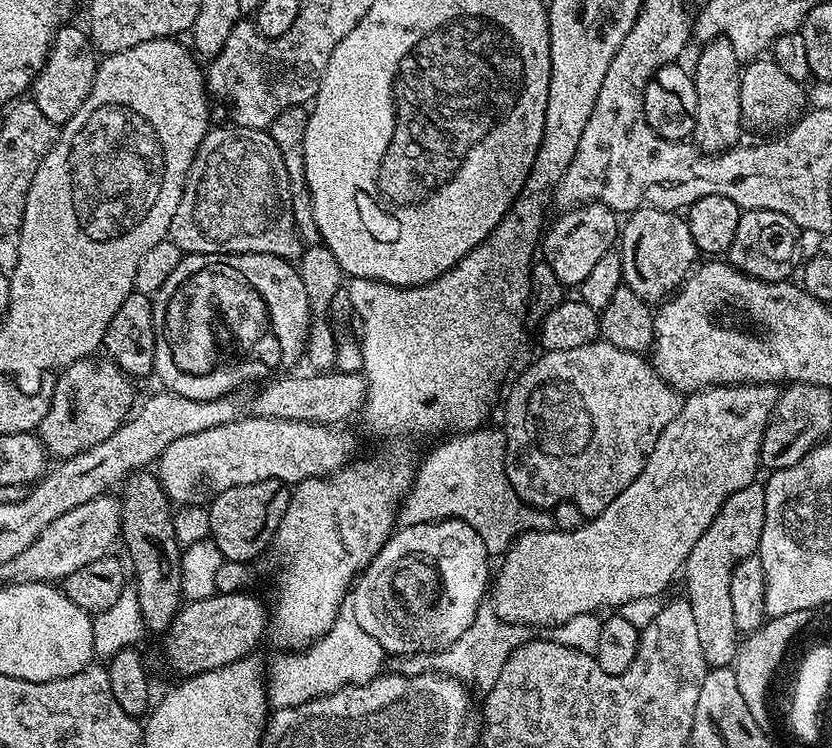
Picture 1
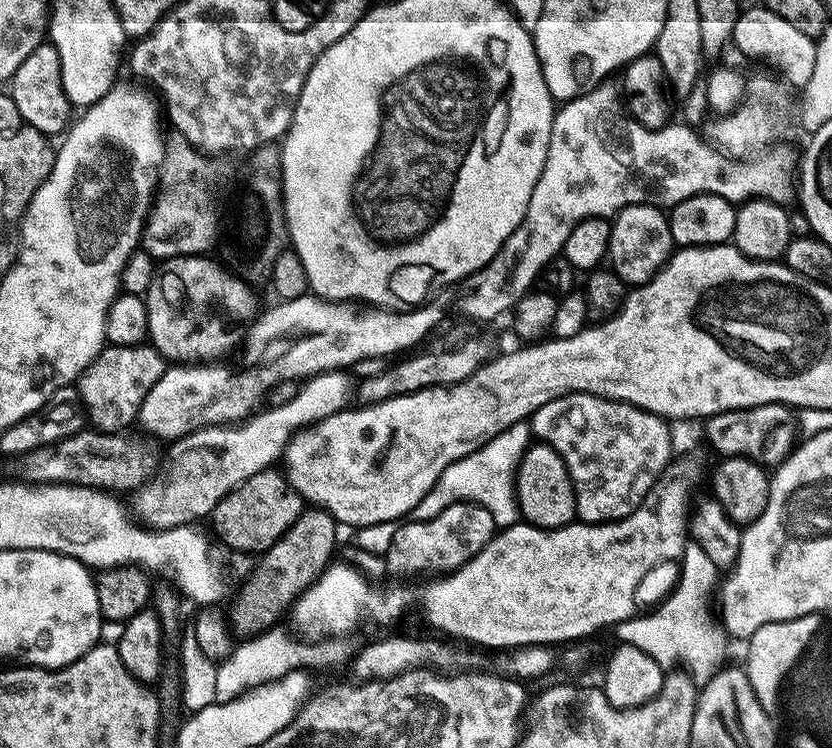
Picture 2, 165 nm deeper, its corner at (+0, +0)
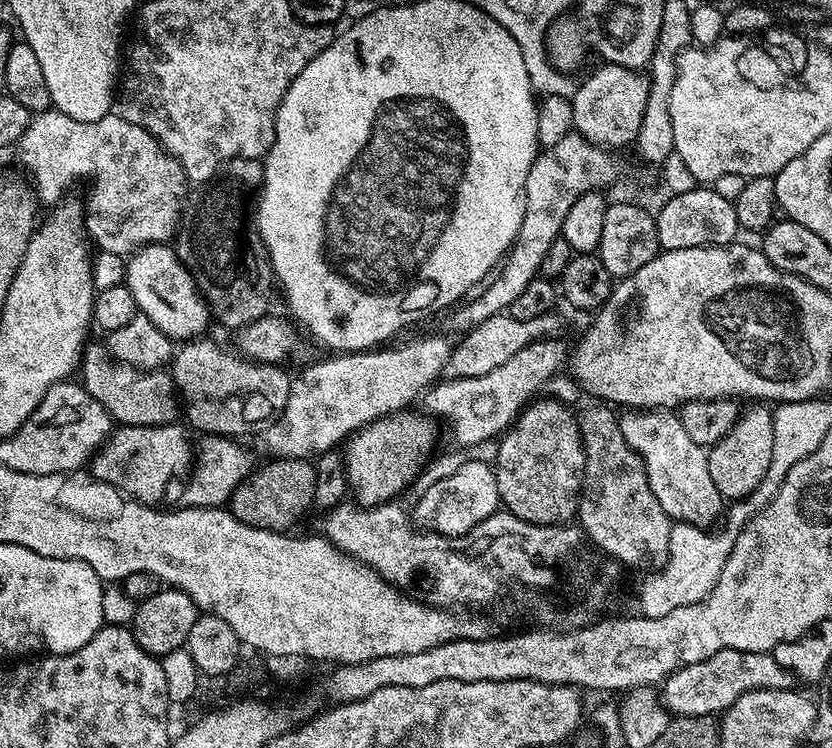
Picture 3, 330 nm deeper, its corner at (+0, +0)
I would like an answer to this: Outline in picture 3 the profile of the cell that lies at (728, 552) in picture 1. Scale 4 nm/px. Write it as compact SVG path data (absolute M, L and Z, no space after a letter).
M760 402L753 403L748 407L752 408L745 407L734 427L717 444L707 449L710 479L714 481L714 486L718 486L718 494L722 494L725 501L728 502L744 500L751 492L758 490L758 482L762 482L762 478L766 478L766 470L770 470L770 458L774 458L772 408Z

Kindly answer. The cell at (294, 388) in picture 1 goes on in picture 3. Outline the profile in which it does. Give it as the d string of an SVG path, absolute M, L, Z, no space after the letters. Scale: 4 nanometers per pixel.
M507 314L486 318L486 322L478 322L478 326L474 326L457 339L460 340L457 344L455 341L451 345L451 352L443 370L443 379L478 378L482 374L490 374L490 370L498 370L498 366L503 366L510 358L514 358L514 354L518 354L518 350L530 346L535 340L555 337L559 328L560 320L556 314L525 320Z

